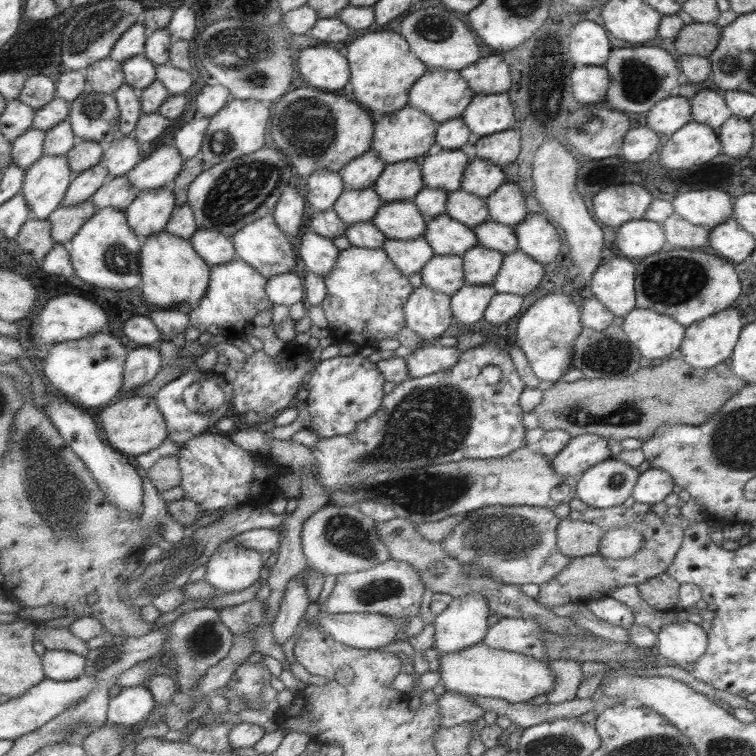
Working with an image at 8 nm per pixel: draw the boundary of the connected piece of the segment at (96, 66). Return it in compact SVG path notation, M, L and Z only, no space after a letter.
M104 58L96 61L81 71L88 87L94 92L113 94L122 84L125 84L125 74L121 62Z

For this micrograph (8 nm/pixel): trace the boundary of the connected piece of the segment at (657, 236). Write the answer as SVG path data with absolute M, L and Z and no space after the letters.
M647 219L629 220L618 227L616 244L628 258L642 258L667 249L661 223Z

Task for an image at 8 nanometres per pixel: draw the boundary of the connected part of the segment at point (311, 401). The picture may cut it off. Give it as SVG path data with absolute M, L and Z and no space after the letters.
M359 351L349 356L335 356L320 360L309 374L306 388L310 394L306 402L312 417L311 429L324 438L350 434L358 422L371 417L382 404L384 382L387 380L378 370L377 363L362 356Z

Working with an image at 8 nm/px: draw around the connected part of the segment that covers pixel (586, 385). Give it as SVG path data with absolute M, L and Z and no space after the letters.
M674 355L672 360L662 362L660 366L640 367L632 376L626 378L583 378L572 382L558 380L553 387L543 390L543 399L532 412L539 418L539 426L546 431L566 430L572 437L579 434L596 434L610 441L621 441L625 438L639 438L645 441L662 432L668 425L705 423L733 394L747 384L743 378L734 374L731 357L712 368L695 369L682 356Z

